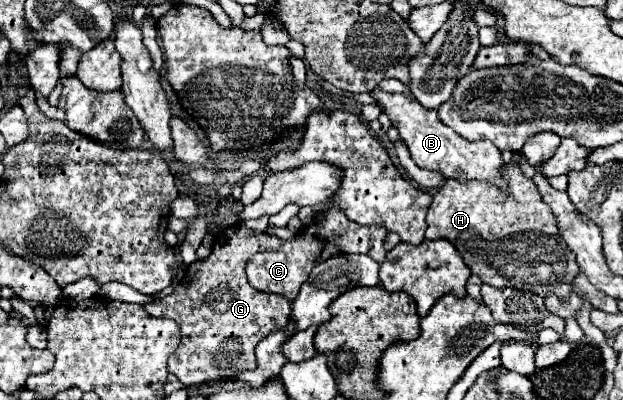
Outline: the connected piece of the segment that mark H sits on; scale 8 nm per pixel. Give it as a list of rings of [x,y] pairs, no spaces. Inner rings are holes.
[[[514,154],[512,162],[504,164],[502,176],[504,180],[508,180],[506,192],[496,188],[496,184],[480,180],[470,180],[464,184],[456,180],[446,180],[446,184],[434,194],[434,200],[428,208],[426,216],[428,228],[424,234],[426,240],[434,238],[450,240],[462,254],[464,262],[470,266],[472,274],[480,276],[482,282],[488,282],[490,286],[524,288],[536,292],[542,298],[554,294],[560,300],[566,300],[572,294],[572,282],[578,274],[578,264],[572,250],[564,244],[564,240],[560,240],[556,216],[552,216],[552,210],[548,208],[548,204],[544,204],[540,192],[536,192],[536,184],[532,184],[532,178],[524,176],[520,168],[520,154]]]

